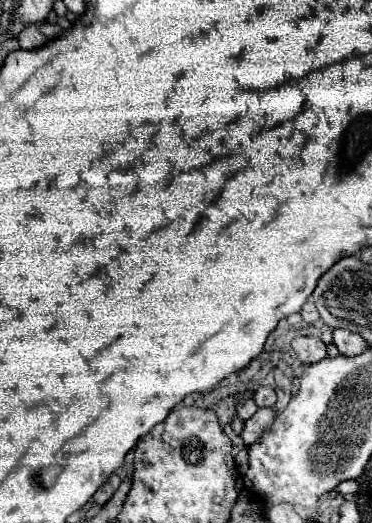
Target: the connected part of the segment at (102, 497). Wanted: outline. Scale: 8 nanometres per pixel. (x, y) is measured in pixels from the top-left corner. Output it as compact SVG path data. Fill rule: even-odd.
M111 474L109 476L109 480L95 492L95 496L93 496L93 500L99 504L99 506L103 506L113 494L115 494L115 490L119 488L119 484L121 484L121 478L117 476L117 474Z

